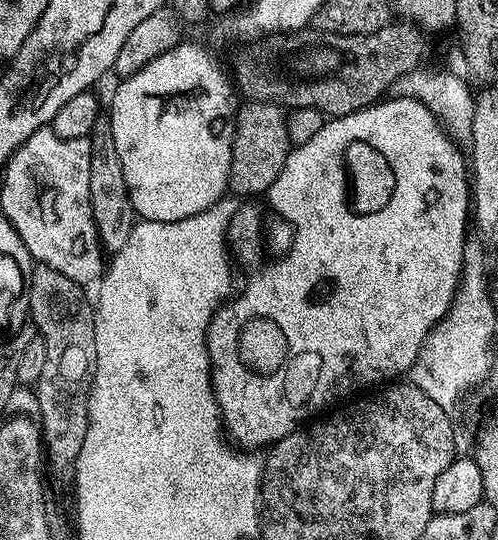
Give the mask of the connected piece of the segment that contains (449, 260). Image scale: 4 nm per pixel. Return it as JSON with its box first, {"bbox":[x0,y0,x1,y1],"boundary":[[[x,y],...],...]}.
{"bbox":[206,95,472,450],"boundary":[[[394,95],[355,113],[327,119],[313,139],[291,148],[284,163],[284,171],[280,171],[280,175],[276,175],[276,183],[272,183],[268,200],[271,207],[278,212],[275,214],[281,215],[294,226],[292,243],[279,256],[282,257],[279,261],[274,261],[271,265],[264,266],[259,273],[251,275],[250,282],[242,289],[242,294],[240,289],[237,295],[231,296],[223,304],[215,313],[206,336],[210,356],[210,380],[218,407],[222,410],[222,424],[229,440],[237,443],[243,450],[265,450],[281,437],[287,437],[293,429],[325,414],[343,399],[353,398],[363,391],[393,382],[397,373],[409,374],[412,363],[416,363],[416,355],[420,355],[424,339],[449,313],[450,306],[459,296],[462,267],[468,257],[466,221],[468,225],[472,217],[472,181],[468,176],[468,161],[463,150],[461,153],[454,146],[453,139],[445,131],[447,132],[443,122],[423,101],[417,101],[415,97]]]}

